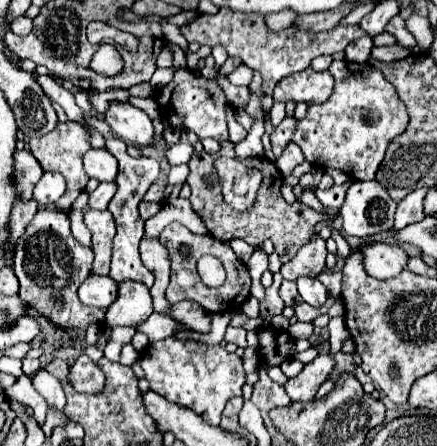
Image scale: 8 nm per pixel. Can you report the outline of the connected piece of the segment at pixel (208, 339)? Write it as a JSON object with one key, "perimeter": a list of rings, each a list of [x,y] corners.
{"perimeter":[[[215,314],[213,320],[211,320],[211,332],[209,332],[209,334],[199,334],[199,332],[179,332],[177,338],[203,340],[205,344],[219,344],[219,342],[223,342],[227,324],[229,324],[229,316],[225,316],[225,314]]]}

